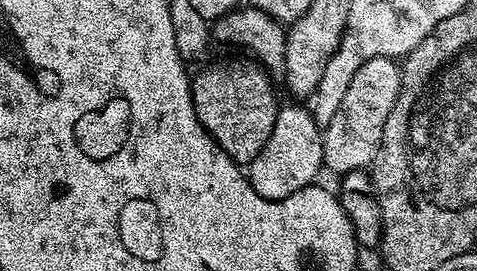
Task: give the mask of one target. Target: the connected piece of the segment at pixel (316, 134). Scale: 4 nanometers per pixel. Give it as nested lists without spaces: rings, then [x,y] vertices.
[[[299,102],[284,103],[273,122],[273,134],[269,134],[269,142],[253,158],[249,165],[249,179],[253,190],[266,200],[289,198],[302,188],[310,188],[316,183],[319,171],[324,171],[323,134],[321,126],[311,117],[310,107]]]

